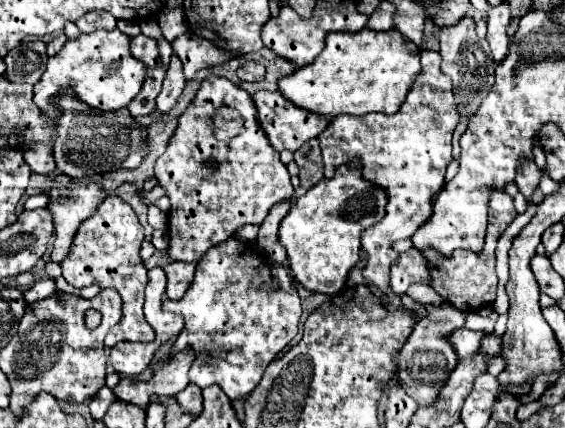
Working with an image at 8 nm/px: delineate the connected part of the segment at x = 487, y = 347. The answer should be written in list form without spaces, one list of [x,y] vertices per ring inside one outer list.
[[[486,333],[486,335],[482,337],[482,347],[480,347],[480,351],[482,351],[482,353],[498,355],[498,345],[500,345],[500,343],[502,343],[502,341],[500,341],[500,337],[494,337],[494,335]]]

